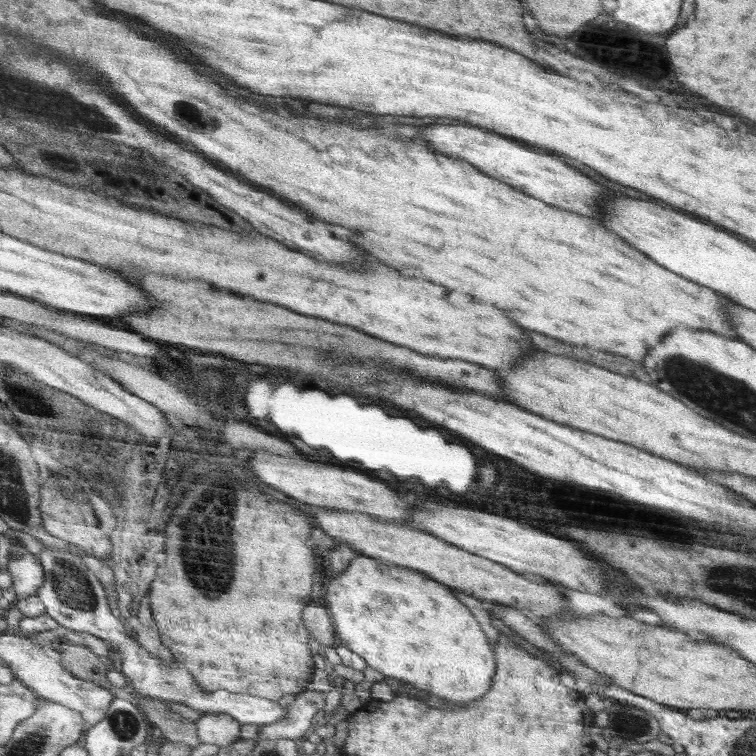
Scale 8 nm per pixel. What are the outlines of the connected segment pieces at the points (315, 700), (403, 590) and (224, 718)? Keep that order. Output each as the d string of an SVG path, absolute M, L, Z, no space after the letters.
M318 691L298 693L293 704L287 706L285 717L262 726L262 731L256 736L256 742L260 742L260 739L263 738L303 739L312 724L310 720L314 718L316 712L324 708L324 699L324 694Z
M362 555L356 556L346 566L344 574L335 576L332 580L326 580L328 584L324 584L326 588L325 605L327 611L332 620L334 620L334 628L338 638L342 640L342 644L346 645L352 652L359 654L365 661L366 664L378 672L382 672L386 677L392 676L392 678L404 678L406 682L410 682L412 686L420 688L420 690L426 690L430 694L436 694L436 696L442 696L442 698L448 698L448 700L456 700L456 702L466 702L466 700L474 700L478 696L482 696L484 692L488 692L490 688L490 680L492 680L492 674L496 672L496 666L494 666L494 655L490 650L490 644L488 644L488 638L486 634L482 632L482 628L478 626L478 622L474 620L474 616L470 614L470 610L458 602L458 598L450 592L450 588L446 588L443 583L438 584L435 579L430 580L430 577L426 578L423 572L416 572L416 570L408 570L408 568L400 568L400 565L386 566L386 564L380 564L379 559Z
M207 713L197 721L197 725L204 743L222 748L240 740L243 724L228 714Z

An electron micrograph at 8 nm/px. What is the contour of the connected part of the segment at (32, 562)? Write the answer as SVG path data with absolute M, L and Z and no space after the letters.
M29 551L19 554L19 556L10 555L8 571L11 573L18 591L17 600L38 595L39 590L47 581L47 571L44 569L42 559Z

